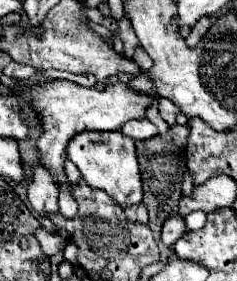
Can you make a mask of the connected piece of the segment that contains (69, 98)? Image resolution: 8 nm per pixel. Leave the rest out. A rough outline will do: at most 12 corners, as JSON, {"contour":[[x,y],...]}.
{"contour":[[125,84],[23,90],[39,112],[41,166],[71,192],[67,144],[143,118],[151,96]]}

